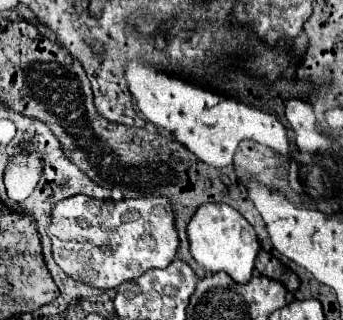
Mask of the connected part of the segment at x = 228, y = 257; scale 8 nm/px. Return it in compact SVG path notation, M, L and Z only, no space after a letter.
M221 203L201 205L187 225L187 235L191 255L205 271L225 271L235 283L247 283L251 279L255 269L253 263L261 247L253 227L245 221L245 217L241 217L241 213Z

